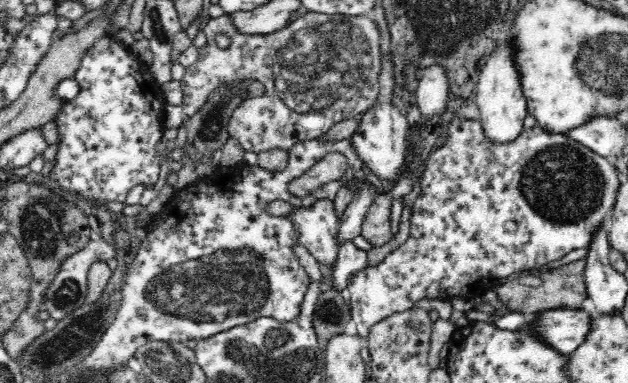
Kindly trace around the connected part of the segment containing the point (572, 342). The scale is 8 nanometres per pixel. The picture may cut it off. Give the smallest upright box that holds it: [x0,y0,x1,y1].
[515,306,591,357]

